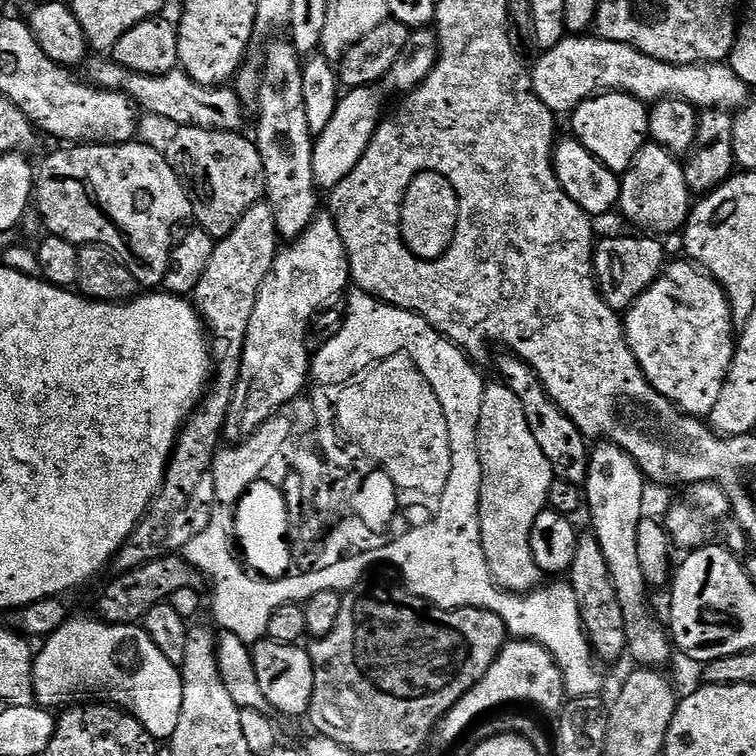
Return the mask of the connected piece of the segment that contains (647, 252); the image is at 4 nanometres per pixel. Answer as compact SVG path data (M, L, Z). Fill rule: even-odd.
M641 235L641 240L636 236L612 236L609 240L604 240L595 245L592 257L592 270L596 278L596 287L600 289L600 296L609 304L615 312L627 313L628 309L635 304L636 300L649 286L659 280L665 267L664 248L659 244L659 239L651 235Z

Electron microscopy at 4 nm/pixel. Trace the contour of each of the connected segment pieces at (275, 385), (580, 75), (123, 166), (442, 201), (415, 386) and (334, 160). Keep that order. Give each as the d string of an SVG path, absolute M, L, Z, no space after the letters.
M317 214L307 230L284 247L277 251L276 260L270 266L270 274L266 274L258 290L258 298L254 302L254 314L250 314L244 351L241 352L239 359L240 373L236 375L236 387L232 390L230 410L222 433L223 439L228 442L249 440L267 420L271 420L277 415L278 410L283 409L280 408L283 404L284 407L291 405L292 401L305 391L304 383L309 383L310 380L308 323L311 322L312 315L327 300L334 299L340 291L343 293L350 284L346 246L342 246L342 236L338 234L338 228L331 215Z
M595 34L565 35L558 46L547 49L541 56L544 57L530 68L532 91L549 110L557 114L571 113L588 97L605 92L624 92L645 102L679 98L690 102L698 110L739 110L750 99L749 85L744 84L727 63L667 64L642 54L629 44L602 40Z
M80 142L75 146L60 146L35 169L34 204L40 207L40 216L51 235L66 238L77 246L103 244L111 248L141 286L156 290L164 283L176 227L191 217L192 207L182 182L168 164L167 155L161 149L159 152L148 144L136 143Z
M434 171L418 173L400 201L400 239L419 260L437 260L448 252L457 232L460 203L457 192L444 175Z
M402 354L379 360L367 372L361 373L340 388L340 424L344 424L344 428L348 428L348 432L352 432L352 436L356 436L356 440L360 440L360 444L364 444L364 448L368 448L368 452L372 452L372 456L376 456L376 460L384 460L384 464L388 464L388 472L392 472L392 476L396 476L396 480L400 480L400 484L408 484L408 489L413 494L421 492L424 496L431 494L432 487L434 487L434 492L438 484L438 478L450 474L450 458L447 454L450 450L450 432L444 432L444 416L440 416L440 404L436 404L438 396L432 396L432 392L428 392L428 387L430 387L430 382L427 382L415 362L408 355Z
M369 86L345 91L336 104L334 118L330 118L326 130L322 130L322 134L315 137L312 157L314 158L314 178L317 189L336 188L338 182L346 178L346 174L350 174L354 166L358 166L366 146L372 141L372 136L382 120L380 96L375 92L376 90L375 87Z

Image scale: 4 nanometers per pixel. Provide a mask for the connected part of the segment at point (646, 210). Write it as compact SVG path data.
M651 142L645 143L643 150L623 173L620 181L620 202L618 212L645 233L676 232L683 229L690 211L690 193L686 186L684 165L671 152Z

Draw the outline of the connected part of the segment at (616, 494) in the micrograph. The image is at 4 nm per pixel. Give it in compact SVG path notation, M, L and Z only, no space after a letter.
M604 442L591 449L588 476L584 479L582 491L587 507L592 507L591 531L598 538L598 546L602 546L602 554L606 554L606 566L610 566L609 578L614 582L614 590L626 618L626 652L629 657L632 655L637 660L637 665L660 670L674 656L674 645L669 633L662 624L660 629L659 622L648 609L650 585L646 582L642 566L638 562L638 522L646 516L644 484L646 485L644 473L618 445Z

